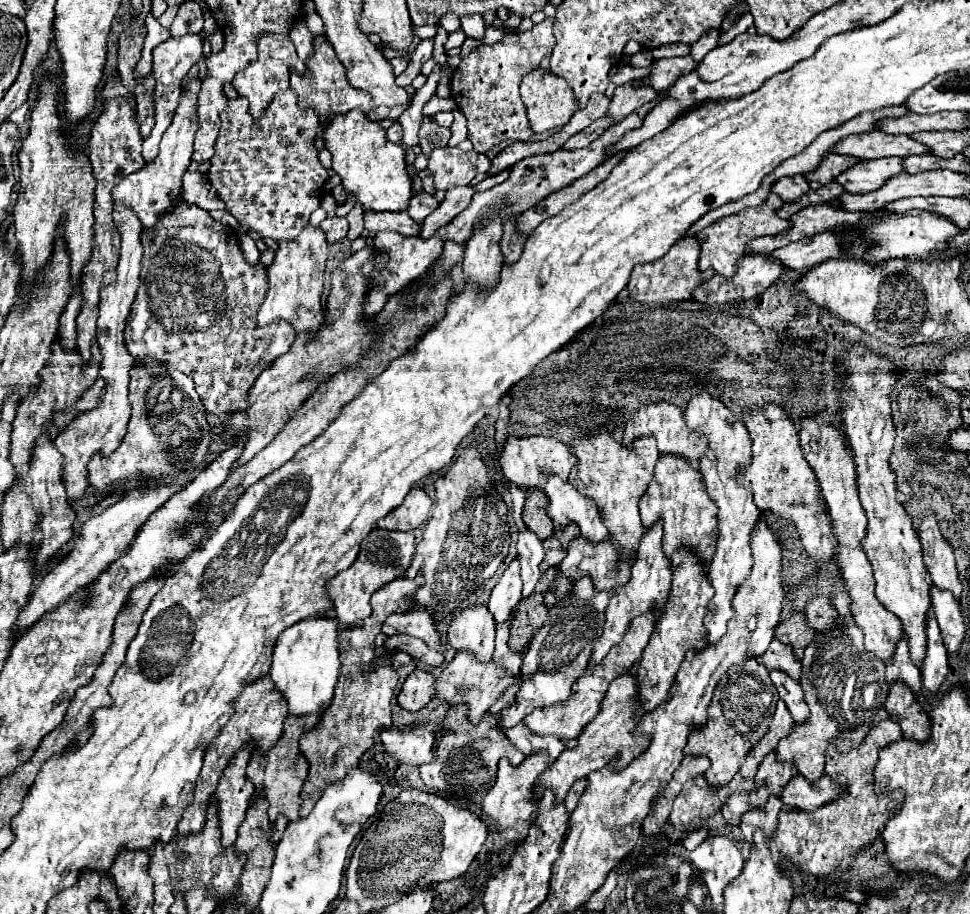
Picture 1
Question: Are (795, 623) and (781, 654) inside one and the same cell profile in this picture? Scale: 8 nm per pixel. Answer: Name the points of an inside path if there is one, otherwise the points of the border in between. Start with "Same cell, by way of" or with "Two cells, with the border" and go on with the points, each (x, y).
Two cells, with the border (774, 638), (777, 638), (784, 644), (791, 645), (795, 657), (798, 657), (800, 660), (802, 660)

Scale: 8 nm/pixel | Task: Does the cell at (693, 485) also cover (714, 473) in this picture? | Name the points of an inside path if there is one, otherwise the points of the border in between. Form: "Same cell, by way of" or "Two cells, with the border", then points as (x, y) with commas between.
Two cells, with the border (697, 464), (703, 474), (708, 494), (717, 506), (718, 535), (716, 538), (716, 551), (710, 563)

